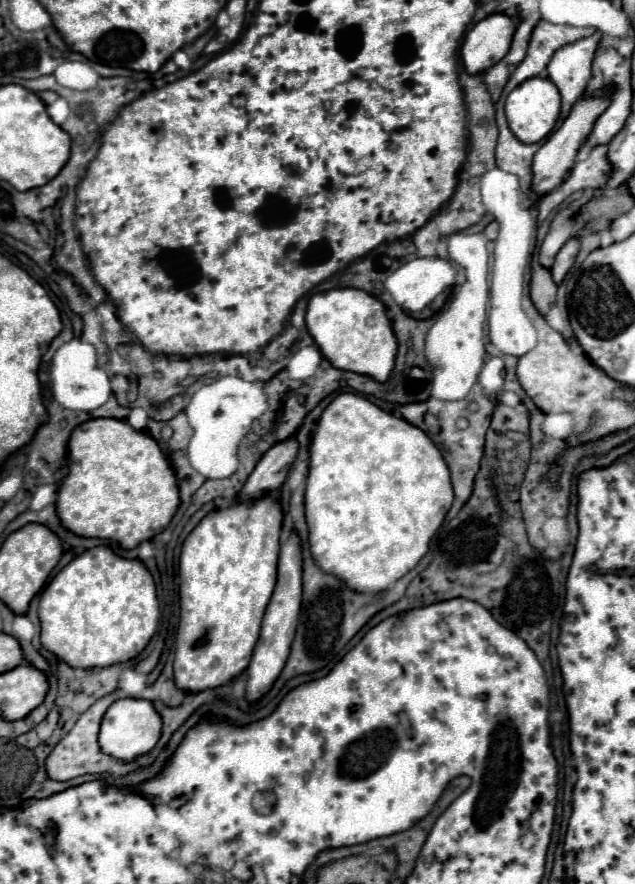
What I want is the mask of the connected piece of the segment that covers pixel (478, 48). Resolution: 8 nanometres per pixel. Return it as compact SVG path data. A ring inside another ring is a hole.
M502 13L478 21L462 45L464 69L468 69L468 73L484 73L496 65L508 53L514 29L514 21Z

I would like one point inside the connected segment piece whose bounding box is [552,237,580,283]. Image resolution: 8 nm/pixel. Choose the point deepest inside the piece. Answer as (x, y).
(565, 259)

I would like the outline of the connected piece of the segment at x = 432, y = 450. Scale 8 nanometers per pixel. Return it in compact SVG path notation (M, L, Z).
M340 393L324 409L312 437L304 495L310 551L324 571L338 575L350 589L362 593L376 593L392 587L426 555L430 539L442 525L452 499L448 465L422 429L382 411L354 393Z

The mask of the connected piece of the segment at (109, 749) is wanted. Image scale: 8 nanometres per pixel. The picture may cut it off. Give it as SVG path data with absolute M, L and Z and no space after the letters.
M118 699L108 707L108 713L104 715L102 729L100 729L100 749L116 759L132 761L136 755L148 753L156 741L160 739L162 731L162 719L154 705L146 699Z

